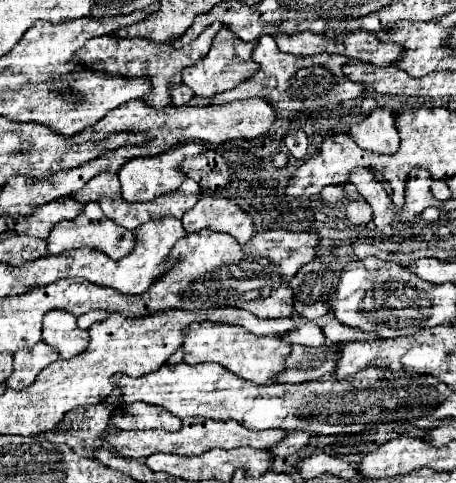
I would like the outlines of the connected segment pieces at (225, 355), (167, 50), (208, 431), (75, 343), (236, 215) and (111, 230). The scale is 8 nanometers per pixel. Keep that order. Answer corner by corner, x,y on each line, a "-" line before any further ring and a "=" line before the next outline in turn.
202,321
192,323
186,327
184,335
184,361
194,363
220,363
222,367
230,369
232,373
246,377
258,385
270,385
274,383
274,373
282,373
286,369
286,357
290,355
292,345
282,339
282,335
254,335
238,325
226,325
226,323
214,323
214,321
=
208,25
190,45
184,45
182,49
174,49
174,41
146,41
138,37
114,37
114,35
102,35
86,41
86,45
78,51
78,61
82,67
88,69
100,69
112,75
126,75
126,77
150,77
152,79
152,93
144,99
152,107
164,107
170,105
170,93
168,93
168,81
182,81
180,71
186,65
194,65
202,55
206,55
206,49
210,47
214,35
224,25
=
186,417
182,419
182,429
178,431
164,431
164,429
150,429
150,431
116,431
108,433
106,441
124,457
144,459
150,457
150,453
162,451
162,453
176,453
176,455
200,455
208,449
220,447
220,449
236,449
236,447
254,447
254,449
270,449
276,443
280,443
286,437
286,429
266,429
266,431
252,431
238,421
212,421
204,417
=
50,311
44,317
42,339
58,349
60,359
70,359
88,347
88,333
76,327
76,317
66,311
=
202,193
198,203
184,213
182,223
188,233
214,229
230,233
238,243
248,243
254,235
252,217
230,197
222,197
220,193
=
86,203
84,211
74,219
74,221
62,221
58,225
54,225
54,229
48,235
48,251
52,255
56,253
64,253
68,249
80,249
80,247
92,247
98,251
104,251
106,255
110,255
112,259
124,257
128,255
134,245
136,245
136,237
134,231
130,229
122,229
122,225
114,225
114,221
110,221
98,203

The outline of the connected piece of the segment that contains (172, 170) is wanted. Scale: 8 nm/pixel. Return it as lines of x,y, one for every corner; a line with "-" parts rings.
188,143
182,149
172,149
172,151
160,153
158,157
150,157
150,159
130,159
126,165
120,167
120,171
117,174
120,183
122,183
122,197
124,197
124,201
130,201
130,203
152,201
152,199
156,199
156,197
160,197
164,193
170,193
170,191
178,189
180,183
186,179
186,175
180,169
182,161
186,157
198,155
202,151
204,151
202,145

